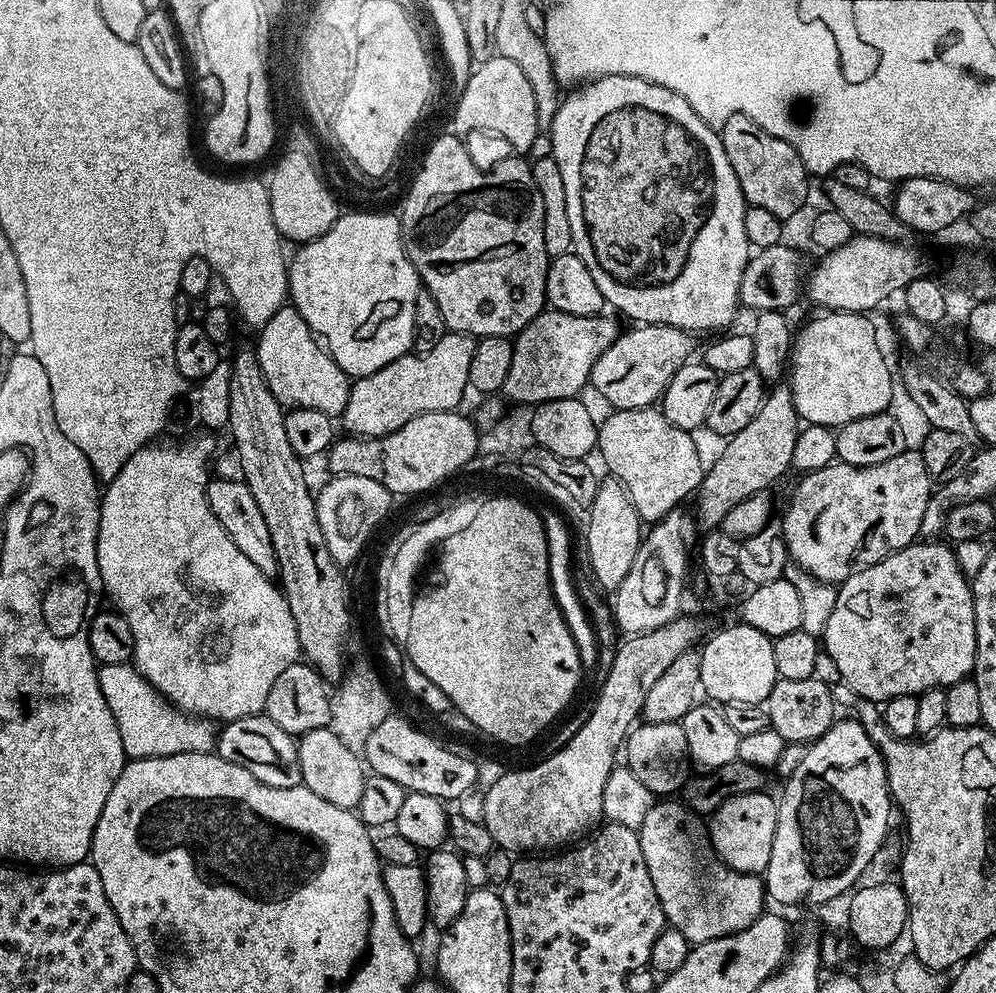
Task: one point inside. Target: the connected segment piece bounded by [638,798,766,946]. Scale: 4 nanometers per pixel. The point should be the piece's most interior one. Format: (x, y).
(703, 898)

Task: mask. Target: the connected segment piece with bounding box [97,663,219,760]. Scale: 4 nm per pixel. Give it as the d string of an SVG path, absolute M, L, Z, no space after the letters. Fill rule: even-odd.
M131 663L103 664L98 669L99 685L122 736L125 757L145 760L176 753L213 751L219 736L217 723L193 717L171 705Z

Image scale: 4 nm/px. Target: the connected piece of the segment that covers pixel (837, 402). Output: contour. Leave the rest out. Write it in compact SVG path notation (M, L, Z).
M825 311L818 314L804 329L795 333L790 361L790 387L796 414L805 425L826 426L839 429L846 422L866 418L870 414L889 411L892 400L892 372L888 360L880 349L876 328L868 321L867 315L859 312Z

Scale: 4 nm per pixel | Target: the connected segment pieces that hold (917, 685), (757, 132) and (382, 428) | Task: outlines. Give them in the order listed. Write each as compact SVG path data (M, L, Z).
M928 538L890 552L874 566L853 571L852 576L839 585L834 610L826 622L822 648L836 667L836 676L854 690L861 701L919 697L921 692L932 688L946 690L954 682L967 680L972 675L976 657L972 585L958 566L955 551L947 543L936 543L940 542Z
M734 114L726 118L718 131L745 201L751 206L762 206L762 210L770 210L770 214L777 216L781 222L788 222L808 200L810 173L804 167L802 158L798 158L798 150L794 150L790 142L774 138L774 134L762 130L762 126L746 118L746 114Z
M447 331L442 342L434 346L434 350L403 356L382 366L382 370L374 374L359 377L348 389L348 401L342 417L345 428L343 431L353 436L385 436L398 430L398 426L406 426L406 422L410 422L410 418L418 414L451 412L459 409L460 403L464 400L464 392L469 391L470 362L474 359L476 341L477 337L467 336L464 332Z

